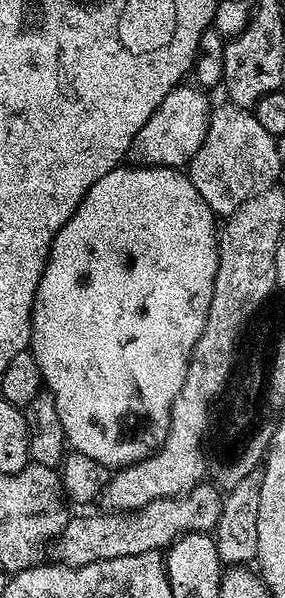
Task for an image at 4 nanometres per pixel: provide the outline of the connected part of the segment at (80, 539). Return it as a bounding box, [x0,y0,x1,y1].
[51,480,222,566]

